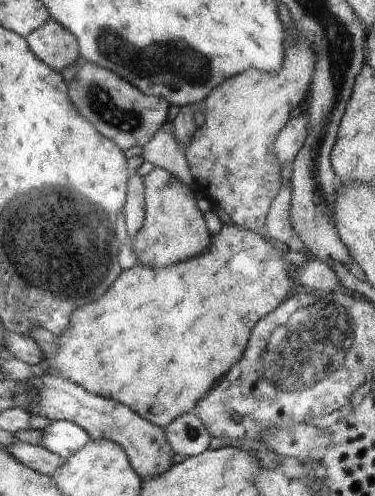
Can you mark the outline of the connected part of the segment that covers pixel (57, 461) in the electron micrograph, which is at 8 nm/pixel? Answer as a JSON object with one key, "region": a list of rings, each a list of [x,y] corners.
{"region":[[[18,441],[5,449],[10,456],[14,456],[26,468],[32,469],[34,472],[40,472],[48,477],[52,476],[58,468],[64,466],[64,459],[58,454],[46,450],[43,446]]]}

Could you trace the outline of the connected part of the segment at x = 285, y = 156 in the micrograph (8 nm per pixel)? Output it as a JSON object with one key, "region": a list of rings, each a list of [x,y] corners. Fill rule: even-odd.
{"region":[[[300,114],[297,118],[289,118],[278,133],[274,148],[280,163],[293,162],[294,156],[298,154],[308,136],[308,123],[307,116]]]}

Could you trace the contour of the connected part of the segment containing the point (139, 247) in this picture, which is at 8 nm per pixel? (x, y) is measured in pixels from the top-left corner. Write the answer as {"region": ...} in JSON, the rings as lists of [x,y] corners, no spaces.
{"region":[[[154,167],[144,176],[145,194],[145,226],[138,231],[133,239],[128,240],[132,244],[132,250],[140,264],[148,264],[152,268],[166,268],[172,264],[186,262],[194,256],[198,256],[210,246],[211,232],[206,229],[203,212],[197,205],[196,191],[189,186],[184,186],[180,180],[176,180],[168,170]]]}

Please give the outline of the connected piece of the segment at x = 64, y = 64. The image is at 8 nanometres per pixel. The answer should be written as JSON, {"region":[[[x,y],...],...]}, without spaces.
{"region":[[[52,18],[25,39],[30,50],[59,73],[70,65],[82,62],[76,37]]]}

